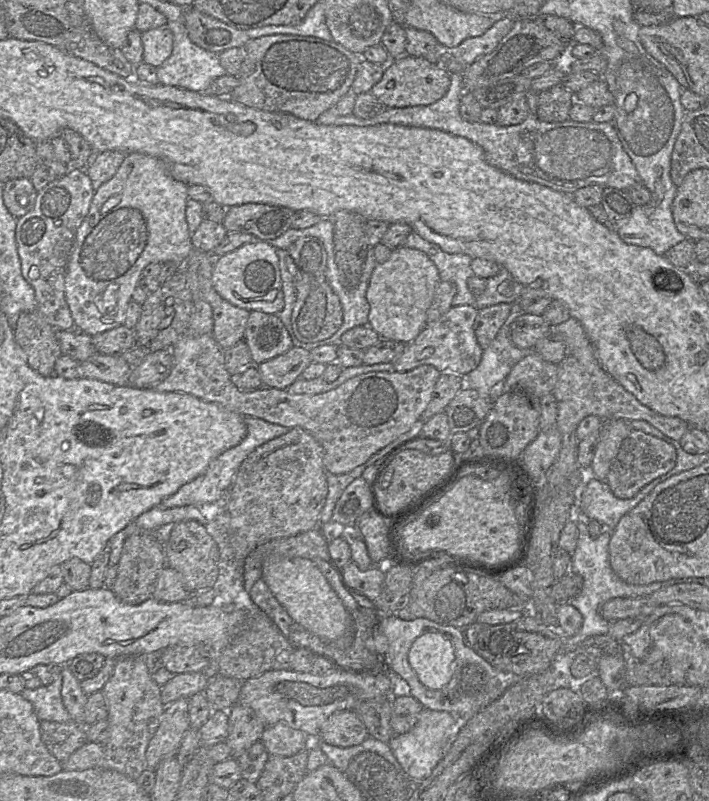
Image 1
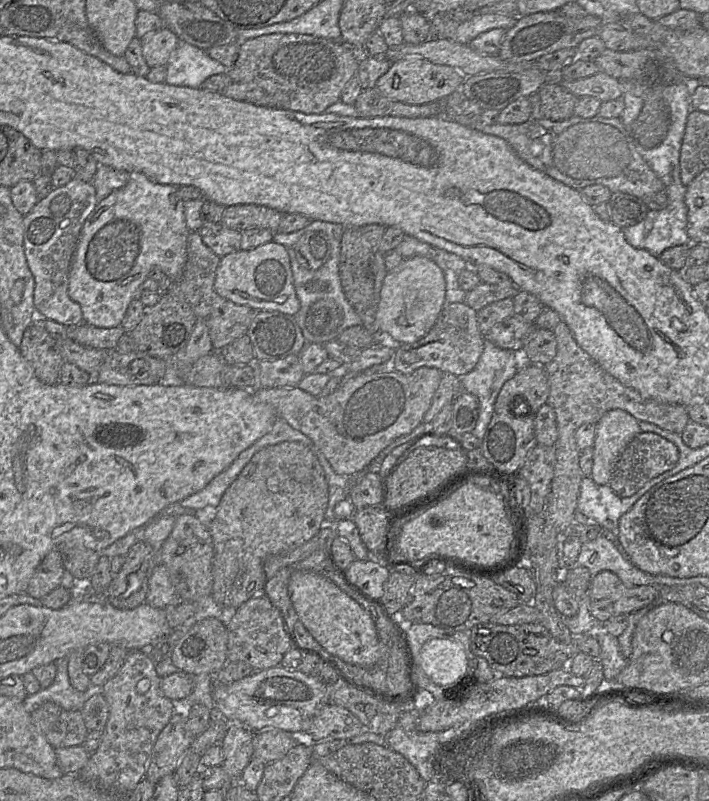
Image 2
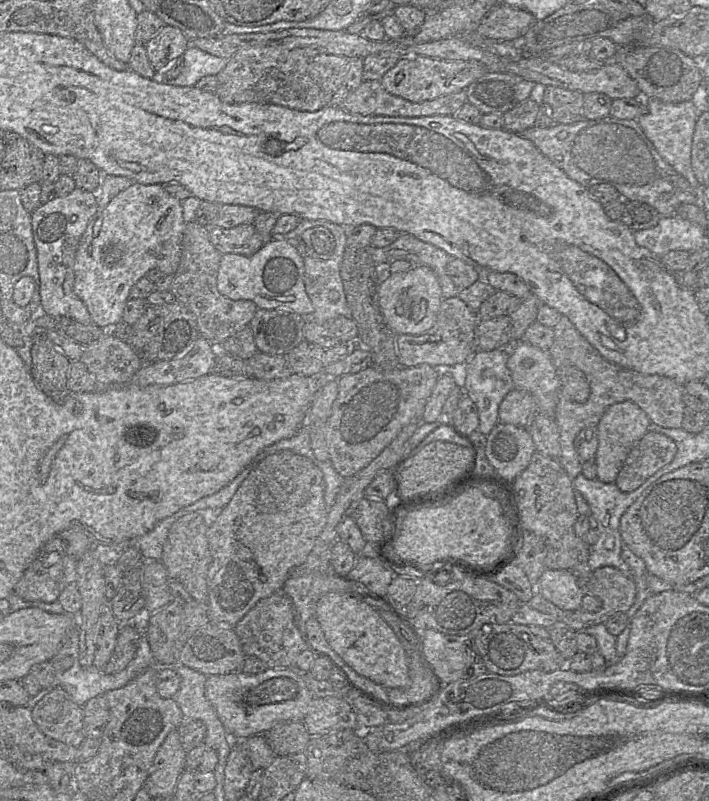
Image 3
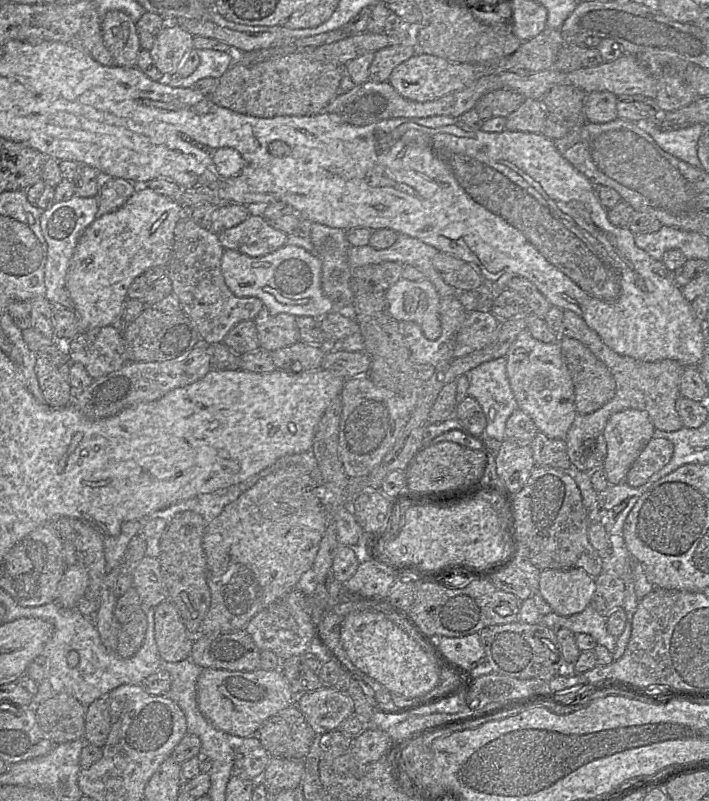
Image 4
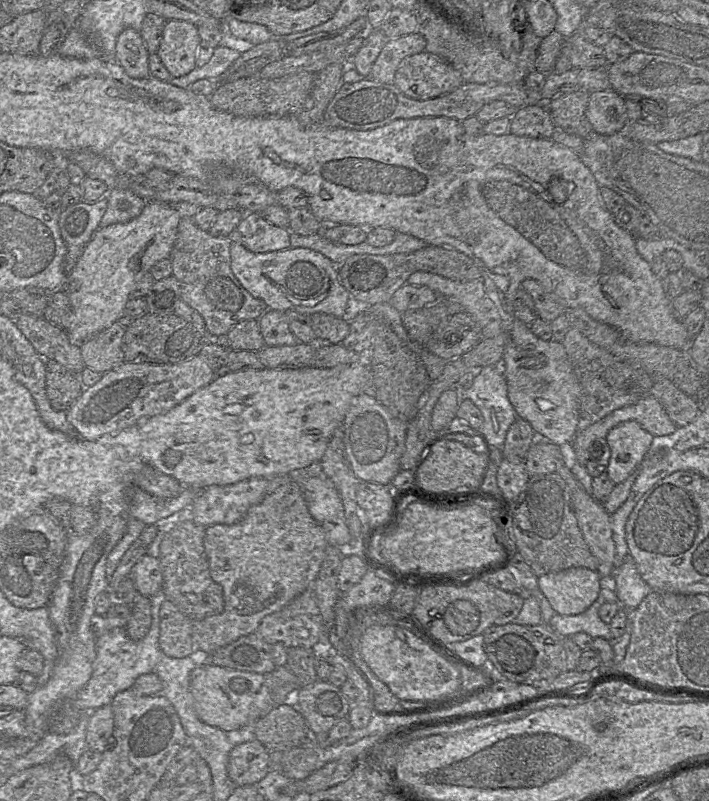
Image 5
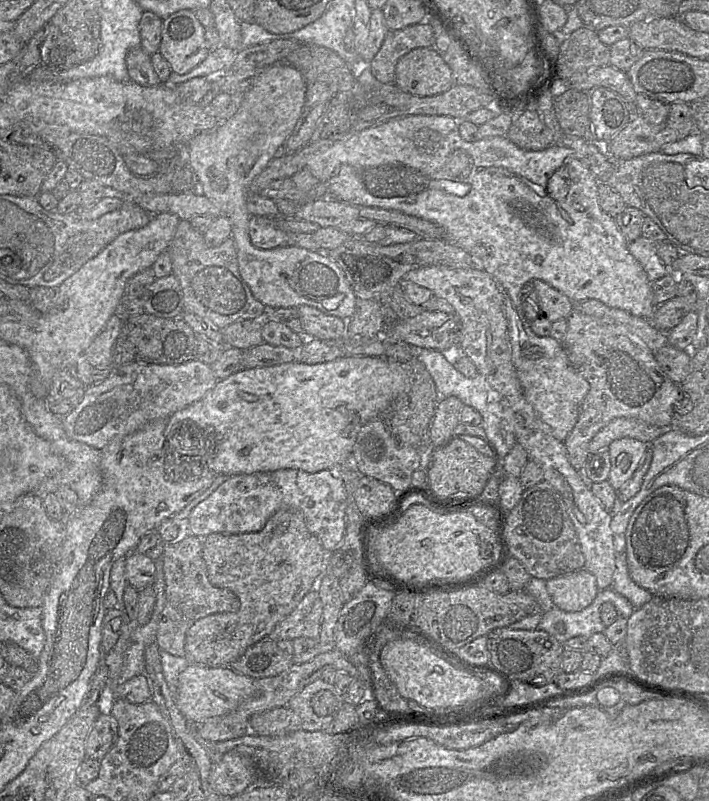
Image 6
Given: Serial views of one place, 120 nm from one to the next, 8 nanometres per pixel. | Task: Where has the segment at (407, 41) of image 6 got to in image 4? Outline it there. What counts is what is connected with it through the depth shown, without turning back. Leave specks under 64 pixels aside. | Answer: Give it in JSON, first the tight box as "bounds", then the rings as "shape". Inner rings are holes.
{"bounds":[369,44,418,82],"shape":[[[398,44],[385,47],[375,52],[374,60],[369,68],[369,80],[386,82],[392,71],[401,63],[418,52],[414,44]]]}

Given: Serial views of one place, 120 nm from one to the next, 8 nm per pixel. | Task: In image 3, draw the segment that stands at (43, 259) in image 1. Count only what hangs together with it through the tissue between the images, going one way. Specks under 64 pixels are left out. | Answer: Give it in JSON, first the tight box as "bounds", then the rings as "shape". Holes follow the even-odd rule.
{"bounds":[31,187,97,325],"shape":[[[76,187],[70,194],[41,204],[31,213],[40,279],[40,305],[42,310],[53,318],[69,317],[85,325],[93,324],[86,305],[73,291],[73,266],[81,237],[96,212],[97,192]]]}

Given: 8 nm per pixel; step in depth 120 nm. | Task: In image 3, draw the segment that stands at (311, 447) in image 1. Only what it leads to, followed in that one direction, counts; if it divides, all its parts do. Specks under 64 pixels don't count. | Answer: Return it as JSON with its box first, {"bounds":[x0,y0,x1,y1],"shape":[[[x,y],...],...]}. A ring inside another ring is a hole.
{"bounds":[207,450,326,628],"shape":[[[290,450],[268,455],[248,474],[207,530],[211,554],[207,572],[208,621],[234,628],[259,600],[282,592],[291,570],[306,562],[326,525],[324,491],[322,471],[309,458]]]}

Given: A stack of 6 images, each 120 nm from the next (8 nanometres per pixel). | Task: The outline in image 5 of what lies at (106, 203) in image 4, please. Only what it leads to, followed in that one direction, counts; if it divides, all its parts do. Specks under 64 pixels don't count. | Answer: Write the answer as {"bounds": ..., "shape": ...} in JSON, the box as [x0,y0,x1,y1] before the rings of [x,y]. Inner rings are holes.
{"bounds":[99,189,147,229],"shape":[[[110,189],[106,198],[108,205],[100,221],[99,229],[131,221],[142,213],[147,203],[129,189]]]}

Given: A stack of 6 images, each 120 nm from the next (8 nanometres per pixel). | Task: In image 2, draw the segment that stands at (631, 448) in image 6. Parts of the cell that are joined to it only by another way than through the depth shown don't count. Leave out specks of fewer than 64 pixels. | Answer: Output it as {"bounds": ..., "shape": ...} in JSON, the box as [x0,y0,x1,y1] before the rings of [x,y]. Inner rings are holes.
{"bounds":[592,409,641,485],"shape":[[[621,409],[608,411],[598,421],[594,440],[592,479],[608,485],[628,443],[641,433],[639,421]]]}

